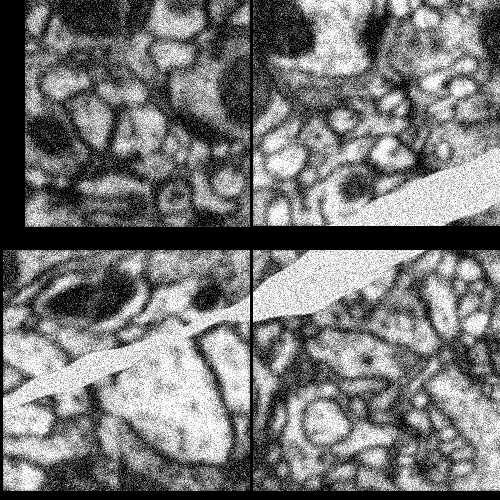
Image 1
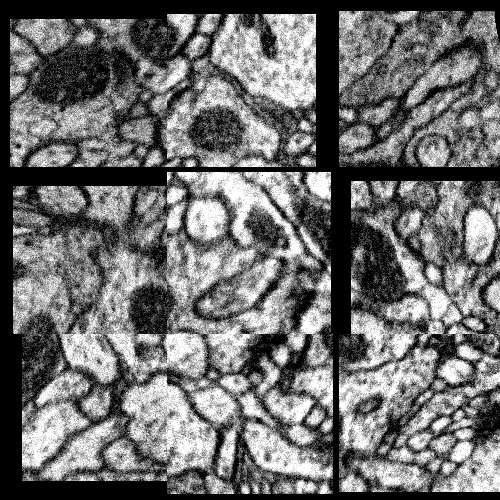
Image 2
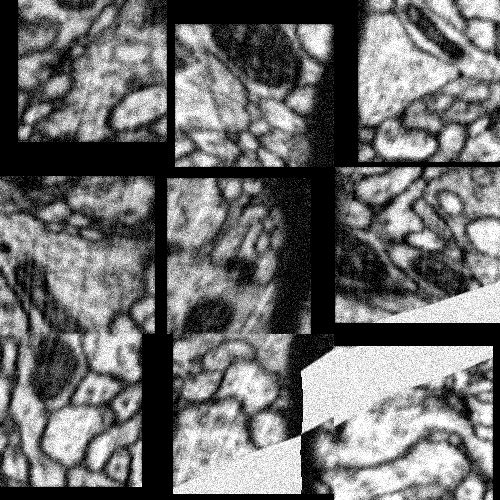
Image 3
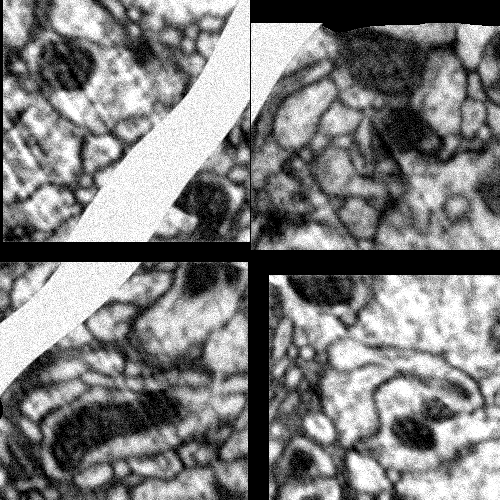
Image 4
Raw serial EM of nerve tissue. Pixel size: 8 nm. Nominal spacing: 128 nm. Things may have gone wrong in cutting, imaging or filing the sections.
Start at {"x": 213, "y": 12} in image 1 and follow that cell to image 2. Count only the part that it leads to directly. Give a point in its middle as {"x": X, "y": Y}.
{"x": 197, "y": 47}

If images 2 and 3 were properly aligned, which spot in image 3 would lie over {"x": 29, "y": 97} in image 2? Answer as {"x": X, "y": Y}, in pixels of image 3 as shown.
{"x": 121, "y": 30}

